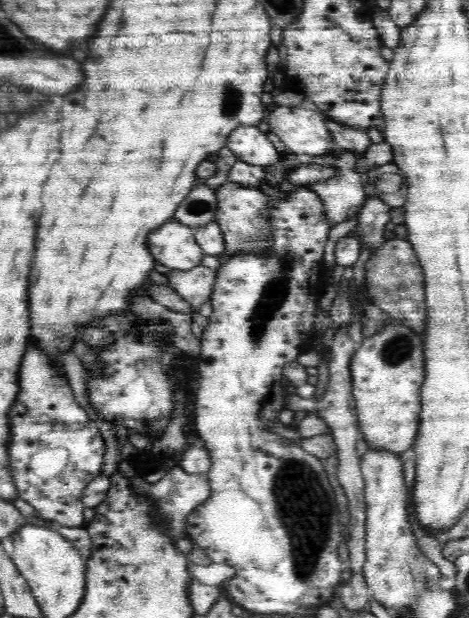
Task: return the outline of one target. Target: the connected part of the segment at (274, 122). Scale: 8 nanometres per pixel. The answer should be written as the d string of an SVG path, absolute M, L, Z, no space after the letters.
M310 105L297 108L272 106L268 127L286 145L289 152L302 159L328 156L334 150L328 122Z

